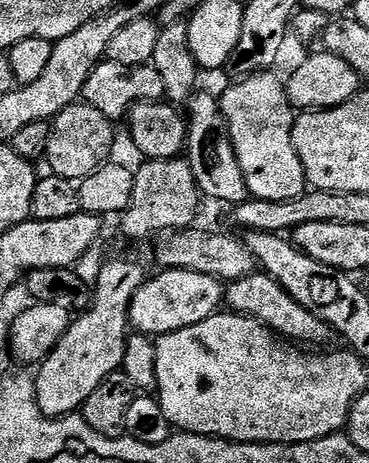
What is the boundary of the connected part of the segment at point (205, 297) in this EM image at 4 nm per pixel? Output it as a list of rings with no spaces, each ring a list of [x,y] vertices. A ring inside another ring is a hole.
[[[181,268],[157,271],[157,276],[145,279],[143,286],[130,302],[128,319],[137,333],[159,338],[168,332],[194,326],[206,318],[217,315],[226,296],[223,283],[206,274],[187,272]]]

